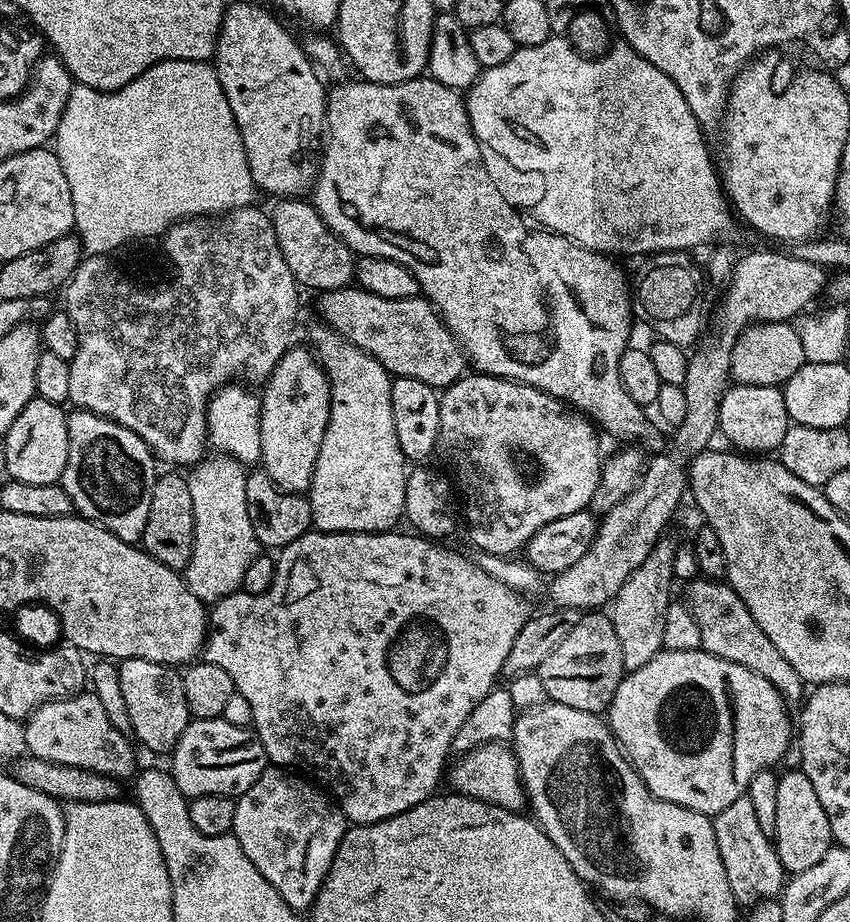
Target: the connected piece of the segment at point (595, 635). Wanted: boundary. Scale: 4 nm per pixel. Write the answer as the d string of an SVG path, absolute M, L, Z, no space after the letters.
M584 614L574 630L558 642L558 650L542 662L538 675L542 678L542 686L546 686L551 703L600 714L611 704L625 672L622 646L619 645L618 634L614 634L611 615Z

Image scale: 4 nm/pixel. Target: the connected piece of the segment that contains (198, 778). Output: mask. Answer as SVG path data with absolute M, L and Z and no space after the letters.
M221 717L189 719L182 738L172 747L170 771L178 790L186 798L194 796L240 797L257 782L270 761L251 727L234 726Z

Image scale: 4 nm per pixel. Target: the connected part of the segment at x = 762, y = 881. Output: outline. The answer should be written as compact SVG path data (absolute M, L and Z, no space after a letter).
M745 794L730 802L726 810L716 813L712 825L714 838L718 838L720 861L726 870L726 882L730 882L737 905L751 906L761 904L763 900L777 899L784 890L786 873L773 841L762 834L762 826L758 826L750 798Z

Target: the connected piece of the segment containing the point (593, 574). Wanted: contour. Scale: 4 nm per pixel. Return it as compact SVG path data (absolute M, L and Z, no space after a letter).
M748 252L737 259L736 269L732 271L732 278L723 289L724 297L716 308L716 333L705 348L697 347L688 357L686 382L682 385L686 394L686 418L675 425L672 449L665 456L656 456L653 460L651 457L647 461L636 489L599 521L590 550L586 550L570 570L557 572L551 577L551 603L555 607L600 610L603 604L604 607L611 605L626 578L646 562L646 554L650 554L665 535L664 527L671 522L680 499L686 496L688 465L711 445L708 443L712 435L717 435L722 398L730 387L732 351L737 338L749 324L795 321L795 316L807 304L822 296L830 280L826 269L784 252Z

